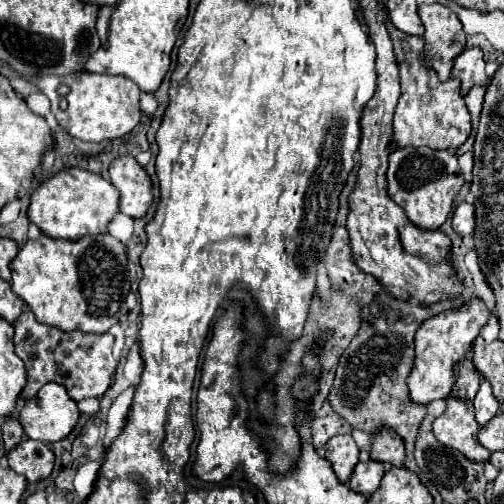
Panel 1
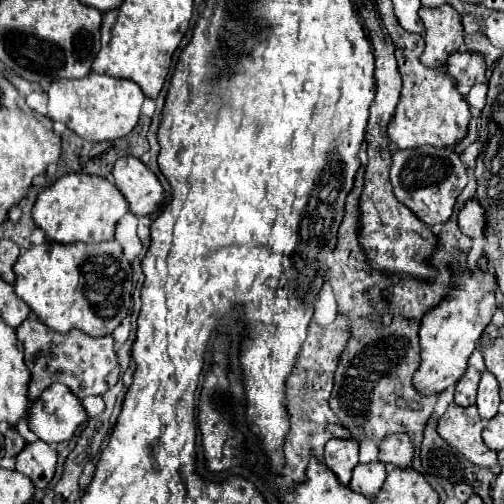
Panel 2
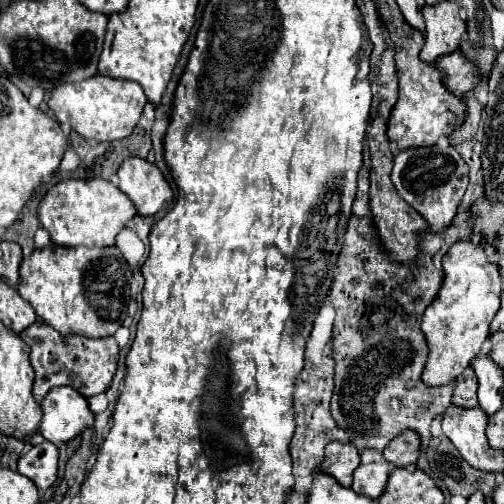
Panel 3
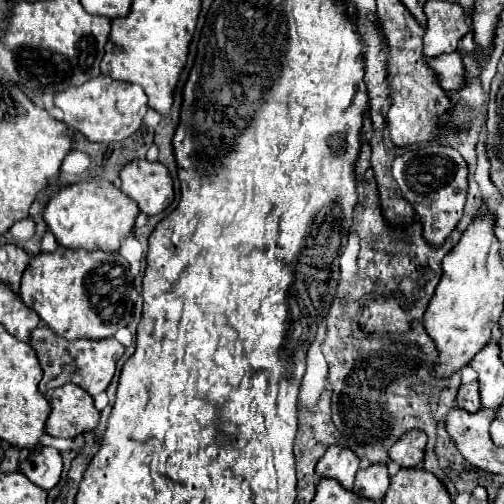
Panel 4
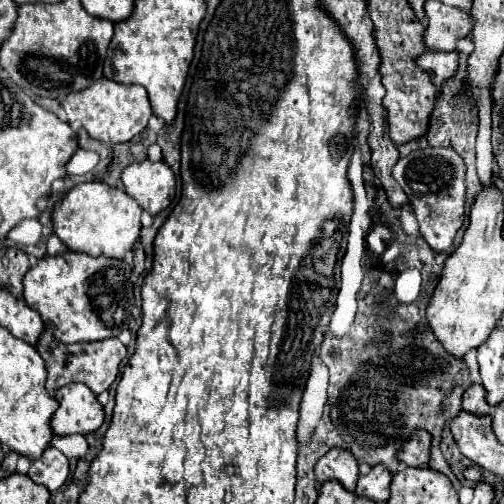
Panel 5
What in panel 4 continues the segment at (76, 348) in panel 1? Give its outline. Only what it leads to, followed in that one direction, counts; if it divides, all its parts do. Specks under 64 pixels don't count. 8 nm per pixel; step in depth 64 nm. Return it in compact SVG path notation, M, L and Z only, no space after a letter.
M38 324L30 334L30 346L36 350L40 368L42 368L42 380L40 380L40 392L48 394L58 386L64 384L76 384L84 388L90 396L104 392L114 376L116 362L124 354L124 346L116 338L104 338L104 340L64 340L56 336L46 324Z

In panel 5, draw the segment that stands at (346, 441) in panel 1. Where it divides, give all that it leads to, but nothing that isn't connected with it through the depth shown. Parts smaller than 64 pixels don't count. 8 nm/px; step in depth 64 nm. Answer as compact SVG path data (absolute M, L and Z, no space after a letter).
M332 448L316 462L314 474L320 484L338 480L348 492L354 492L358 480L358 460L346 448Z

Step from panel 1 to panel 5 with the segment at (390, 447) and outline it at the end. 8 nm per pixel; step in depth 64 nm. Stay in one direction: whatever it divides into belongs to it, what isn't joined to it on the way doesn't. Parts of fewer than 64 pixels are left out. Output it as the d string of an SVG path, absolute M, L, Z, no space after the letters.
M424 430L412 432L412 436L402 444L398 450L398 460L412 468L424 468L428 466L428 454L430 454L430 434Z

